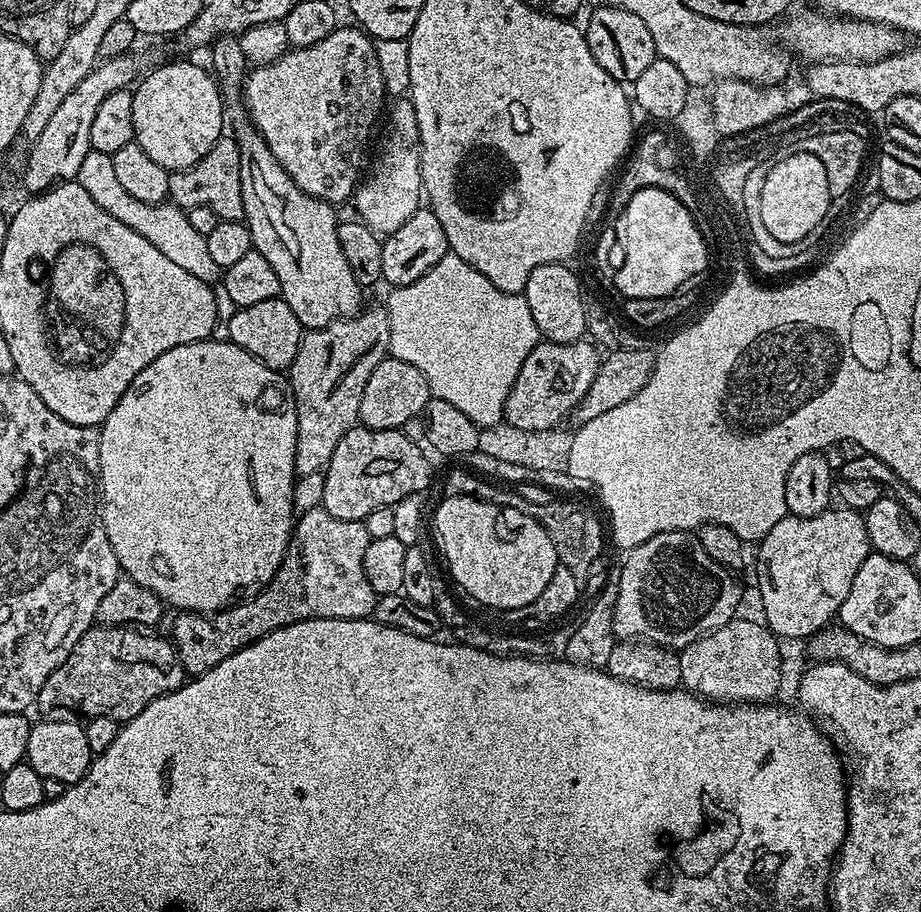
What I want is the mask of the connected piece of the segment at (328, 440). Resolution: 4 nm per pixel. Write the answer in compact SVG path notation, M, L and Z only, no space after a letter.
M387 307L368 308L343 320L332 320L324 328L305 331L300 339L298 354L290 369L290 383L296 413L298 438L296 439L297 477L327 468L342 434L357 427L360 419L362 390L374 374L374 366L389 355L390 318Z

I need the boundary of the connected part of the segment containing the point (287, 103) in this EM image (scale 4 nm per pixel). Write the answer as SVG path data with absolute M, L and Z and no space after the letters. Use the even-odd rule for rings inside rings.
M338 26L327 38L322 38L322 42L314 42L314 46L292 48L274 62L253 67L247 73L242 89L246 115L262 134L266 146L270 146L270 154L278 158L286 174L294 178L302 191L333 206L353 199L365 175L368 143L386 101L382 66L378 62L373 37L359 27L351 27Z

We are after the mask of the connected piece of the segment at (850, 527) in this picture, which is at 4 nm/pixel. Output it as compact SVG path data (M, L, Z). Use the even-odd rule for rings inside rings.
M843 506L829 507L814 518L786 515L757 548L756 584L764 607L762 620L785 641L811 638L837 619L846 594L850 594L854 574L870 555L863 515Z

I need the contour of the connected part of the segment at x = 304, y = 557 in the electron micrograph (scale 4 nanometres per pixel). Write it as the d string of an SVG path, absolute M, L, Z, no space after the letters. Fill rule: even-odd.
M322 506L299 513L292 530L288 549L274 574L274 578L251 598L224 608L220 612L201 614L184 612L172 624L170 639L176 646L185 673L189 677L201 676L206 670L214 670L218 662L226 662L230 654L258 642L266 634L282 626L297 624L303 620L367 620L376 611L377 595L366 582L366 570L362 570L362 558L366 558L369 538L363 520L334 518Z

